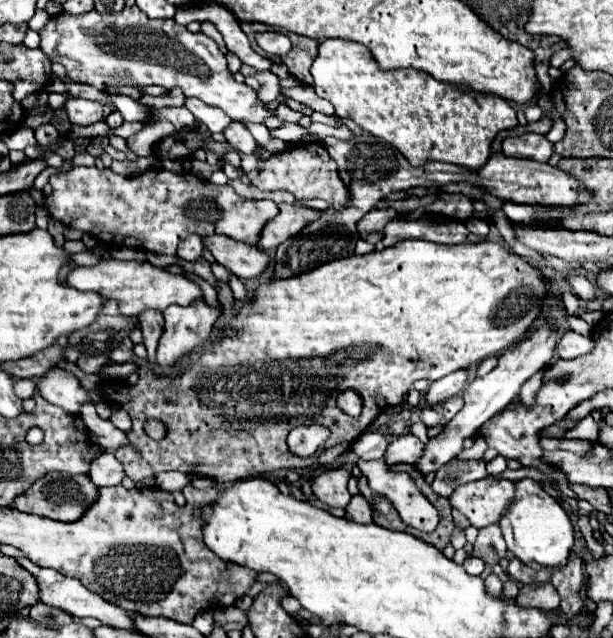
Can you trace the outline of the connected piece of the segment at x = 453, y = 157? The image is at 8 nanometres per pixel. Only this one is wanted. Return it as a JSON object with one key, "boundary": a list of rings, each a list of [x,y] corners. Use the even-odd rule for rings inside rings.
{"boundary":[[[324,40],[320,44],[318,56],[310,68],[314,76],[314,90],[320,98],[326,98],[334,104],[336,114],[344,120],[354,120],[364,132],[384,138],[392,146],[396,146],[404,158],[412,166],[422,166],[428,160],[448,162],[462,166],[466,170],[480,170],[490,154],[492,142],[500,130],[510,130],[518,126],[516,110],[504,102],[502,98],[471,92],[470,95],[454,86],[446,86],[444,82],[436,82],[432,76],[412,70],[412,68],[398,68],[398,70],[380,70],[372,54],[368,54],[366,46],[350,40]]]}

